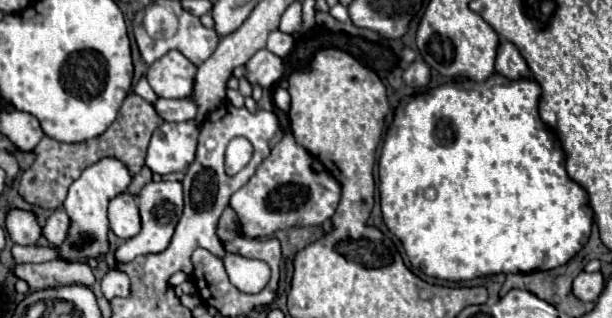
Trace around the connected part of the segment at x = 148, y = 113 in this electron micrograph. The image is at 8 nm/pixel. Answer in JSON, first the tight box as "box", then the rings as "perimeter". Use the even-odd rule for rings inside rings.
{"box":[19,93,163,209],"perimeter":[[[131,93],[123,101],[123,105],[117,113],[117,119],[105,129],[105,133],[101,133],[93,139],[81,141],[81,143],[61,143],[51,137],[43,137],[43,141],[35,147],[35,153],[37,153],[35,163],[21,177],[19,193],[29,203],[35,203],[35,205],[47,207],[47,209],[55,209],[65,201],[69,185],[83,173],[83,169],[87,169],[89,165],[93,165],[95,161],[99,161],[103,157],[119,157],[135,175],[143,167],[149,139],[159,125],[163,125],[163,119],[155,111],[155,107],[151,103],[147,103],[143,97]]]}

